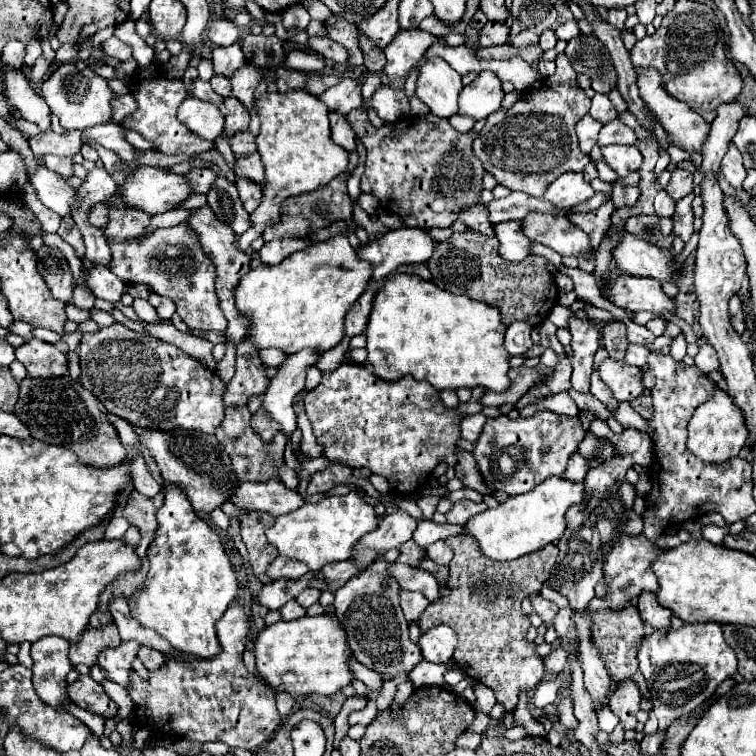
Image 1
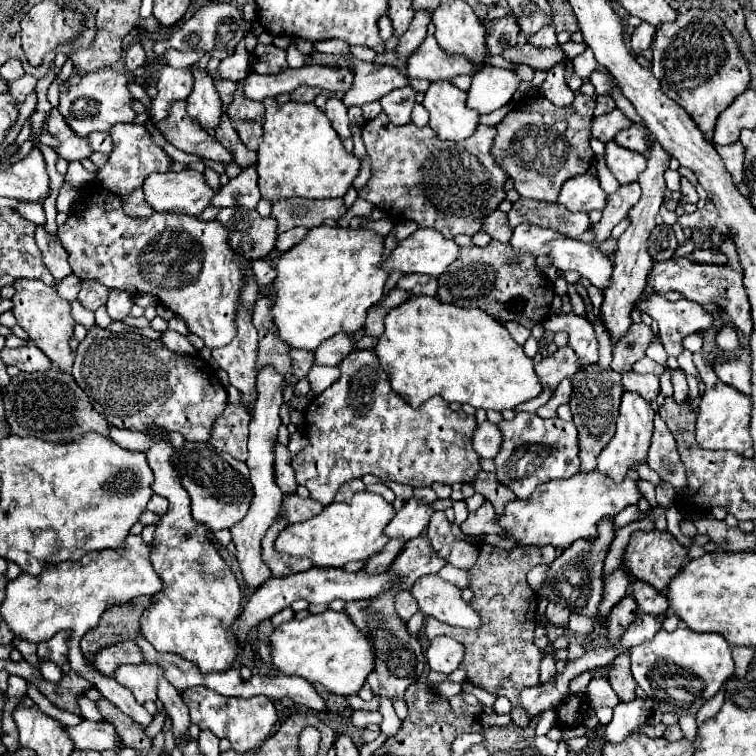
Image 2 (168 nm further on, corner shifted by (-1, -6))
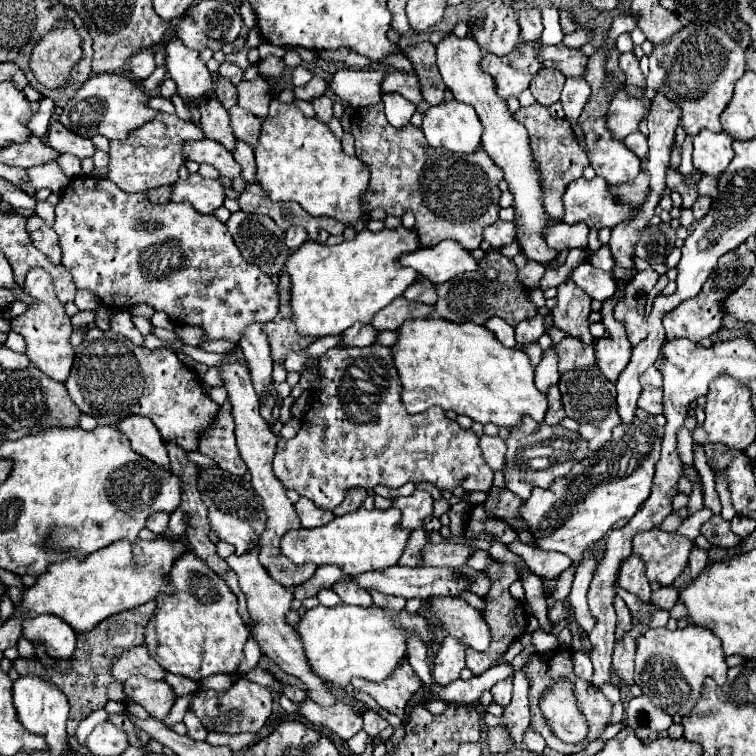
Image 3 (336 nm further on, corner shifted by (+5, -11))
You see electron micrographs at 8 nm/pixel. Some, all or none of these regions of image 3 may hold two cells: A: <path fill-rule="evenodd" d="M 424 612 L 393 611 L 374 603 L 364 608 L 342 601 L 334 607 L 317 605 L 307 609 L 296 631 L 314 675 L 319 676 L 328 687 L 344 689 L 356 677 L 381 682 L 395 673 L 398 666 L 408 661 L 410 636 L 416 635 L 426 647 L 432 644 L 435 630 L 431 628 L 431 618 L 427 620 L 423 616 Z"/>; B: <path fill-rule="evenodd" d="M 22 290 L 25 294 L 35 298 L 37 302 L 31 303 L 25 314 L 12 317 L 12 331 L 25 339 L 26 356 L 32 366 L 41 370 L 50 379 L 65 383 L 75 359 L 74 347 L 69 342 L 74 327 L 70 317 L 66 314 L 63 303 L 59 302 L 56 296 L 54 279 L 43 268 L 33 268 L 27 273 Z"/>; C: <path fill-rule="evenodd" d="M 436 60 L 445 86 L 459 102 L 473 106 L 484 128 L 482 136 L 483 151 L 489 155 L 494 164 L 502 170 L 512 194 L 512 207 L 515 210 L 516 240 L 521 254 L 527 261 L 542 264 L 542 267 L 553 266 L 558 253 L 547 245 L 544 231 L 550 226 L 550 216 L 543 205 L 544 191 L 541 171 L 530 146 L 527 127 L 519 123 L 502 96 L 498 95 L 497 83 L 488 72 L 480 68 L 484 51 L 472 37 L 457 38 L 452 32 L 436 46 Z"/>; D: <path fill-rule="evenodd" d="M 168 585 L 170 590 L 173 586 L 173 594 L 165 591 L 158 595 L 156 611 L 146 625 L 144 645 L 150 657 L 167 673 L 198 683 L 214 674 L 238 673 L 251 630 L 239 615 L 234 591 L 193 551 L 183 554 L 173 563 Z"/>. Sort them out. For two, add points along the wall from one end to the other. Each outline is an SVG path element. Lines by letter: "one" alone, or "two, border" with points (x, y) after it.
A: one
B: one
C: one
D: one

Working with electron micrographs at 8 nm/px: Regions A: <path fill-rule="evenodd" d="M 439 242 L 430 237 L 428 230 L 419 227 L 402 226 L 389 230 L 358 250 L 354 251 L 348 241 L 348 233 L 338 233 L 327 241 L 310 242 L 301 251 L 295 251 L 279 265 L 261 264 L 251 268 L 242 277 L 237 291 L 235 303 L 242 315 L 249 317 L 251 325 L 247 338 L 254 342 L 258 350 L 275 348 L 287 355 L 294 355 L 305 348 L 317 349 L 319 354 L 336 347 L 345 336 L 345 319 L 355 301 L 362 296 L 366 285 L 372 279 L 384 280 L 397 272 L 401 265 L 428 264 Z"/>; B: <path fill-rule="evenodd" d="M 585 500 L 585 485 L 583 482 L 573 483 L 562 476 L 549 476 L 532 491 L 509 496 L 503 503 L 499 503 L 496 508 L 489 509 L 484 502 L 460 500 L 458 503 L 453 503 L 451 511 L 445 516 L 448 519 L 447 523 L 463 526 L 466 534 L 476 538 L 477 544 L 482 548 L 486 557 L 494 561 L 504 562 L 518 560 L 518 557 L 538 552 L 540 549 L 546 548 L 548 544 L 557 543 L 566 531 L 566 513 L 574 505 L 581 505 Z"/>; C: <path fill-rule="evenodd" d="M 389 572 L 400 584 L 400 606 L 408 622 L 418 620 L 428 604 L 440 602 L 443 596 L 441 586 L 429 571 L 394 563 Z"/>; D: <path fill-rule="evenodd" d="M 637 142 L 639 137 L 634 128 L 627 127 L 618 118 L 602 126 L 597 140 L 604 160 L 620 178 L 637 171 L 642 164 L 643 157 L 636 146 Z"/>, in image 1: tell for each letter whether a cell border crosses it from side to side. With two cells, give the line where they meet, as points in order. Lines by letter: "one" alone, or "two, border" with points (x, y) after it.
A: two, border (357, 251), (356, 253), (362, 259), (367, 260), (372, 266), (373, 278)
B: two, border (488, 509), (486, 508), (474, 514), (464, 527)
C: two, border (401, 589), (419, 592), (429, 603)
D: two, border (635, 145), (614, 143), (604, 145), (601, 148)

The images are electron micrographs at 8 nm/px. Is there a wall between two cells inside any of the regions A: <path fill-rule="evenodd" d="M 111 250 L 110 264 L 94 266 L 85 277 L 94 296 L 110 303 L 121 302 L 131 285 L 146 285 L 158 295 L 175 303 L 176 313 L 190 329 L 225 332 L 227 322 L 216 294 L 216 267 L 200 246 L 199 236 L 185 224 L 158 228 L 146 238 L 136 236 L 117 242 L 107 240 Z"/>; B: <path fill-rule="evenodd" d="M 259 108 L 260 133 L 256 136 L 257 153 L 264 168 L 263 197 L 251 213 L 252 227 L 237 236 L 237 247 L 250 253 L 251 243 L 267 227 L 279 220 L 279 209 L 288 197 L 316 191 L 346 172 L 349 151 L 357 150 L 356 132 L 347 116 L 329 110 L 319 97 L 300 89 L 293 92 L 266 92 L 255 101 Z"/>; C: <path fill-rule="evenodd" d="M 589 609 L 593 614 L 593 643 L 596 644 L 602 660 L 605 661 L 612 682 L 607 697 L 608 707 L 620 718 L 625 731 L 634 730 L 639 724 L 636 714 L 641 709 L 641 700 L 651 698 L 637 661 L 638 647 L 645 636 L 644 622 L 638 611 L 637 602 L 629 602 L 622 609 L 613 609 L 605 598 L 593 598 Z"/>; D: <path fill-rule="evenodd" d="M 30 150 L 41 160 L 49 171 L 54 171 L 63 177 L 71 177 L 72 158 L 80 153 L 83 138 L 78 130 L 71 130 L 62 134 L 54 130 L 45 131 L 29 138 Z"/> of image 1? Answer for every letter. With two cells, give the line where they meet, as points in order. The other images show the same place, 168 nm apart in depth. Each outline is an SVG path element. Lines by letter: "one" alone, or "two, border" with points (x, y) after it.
A: two, border (107, 265), (117, 276), (128, 286)
B: two, border (329, 110), (327, 117), (330, 137), (348, 151)
C: two, border (612, 683), (629, 677), (637, 685), (643, 697)
D: two, border (70, 158), (68, 156), (48, 153), (41, 160)

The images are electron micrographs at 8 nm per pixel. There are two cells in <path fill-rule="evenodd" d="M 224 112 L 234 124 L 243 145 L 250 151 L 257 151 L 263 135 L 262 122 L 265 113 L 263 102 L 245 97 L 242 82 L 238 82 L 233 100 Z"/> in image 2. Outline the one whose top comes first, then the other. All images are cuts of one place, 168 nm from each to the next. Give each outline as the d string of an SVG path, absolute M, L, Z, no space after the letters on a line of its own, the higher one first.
M238 82L237 90L233 95L233 100L224 110L233 124L243 120L263 122L265 108L263 102L253 101L245 97L242 91L242 82Z
M243 120L234 124L243 145L250 151L257 151L263 135L262 122Z

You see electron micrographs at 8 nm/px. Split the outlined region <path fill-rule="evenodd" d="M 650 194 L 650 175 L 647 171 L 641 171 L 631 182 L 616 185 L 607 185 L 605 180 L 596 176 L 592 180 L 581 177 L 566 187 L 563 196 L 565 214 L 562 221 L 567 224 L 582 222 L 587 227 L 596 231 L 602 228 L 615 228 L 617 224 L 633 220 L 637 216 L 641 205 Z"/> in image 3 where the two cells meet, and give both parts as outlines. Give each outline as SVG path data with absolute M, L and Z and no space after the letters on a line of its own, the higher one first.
M641 171L631 180L624 184L609 185L610 195L620 203L627 206L641 207L650 194L650 175L647 171Z
M596 176L592 180L581 177L575 180L566 187L563 196L563 205L565 207L565 214L562 221L567 224L577 224L582 222L587 224L587 227L596 231L602 228L615 228L617 224L623 224L625 221L633 220L637 216L640 209L639 206L627 206L626 203L620 203L610 195L609 185L605 180Z

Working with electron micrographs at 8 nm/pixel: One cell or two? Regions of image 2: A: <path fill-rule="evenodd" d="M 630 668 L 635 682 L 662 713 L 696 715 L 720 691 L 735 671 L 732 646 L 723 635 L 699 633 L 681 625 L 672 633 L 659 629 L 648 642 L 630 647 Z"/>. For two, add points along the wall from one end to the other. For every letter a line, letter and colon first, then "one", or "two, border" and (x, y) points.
A: one

